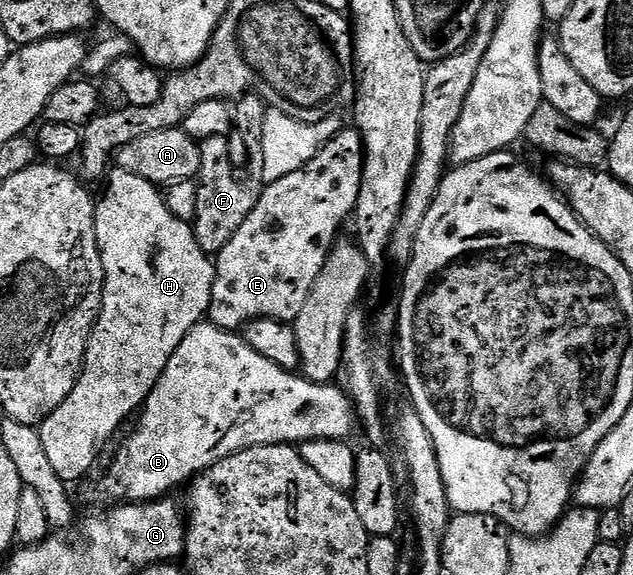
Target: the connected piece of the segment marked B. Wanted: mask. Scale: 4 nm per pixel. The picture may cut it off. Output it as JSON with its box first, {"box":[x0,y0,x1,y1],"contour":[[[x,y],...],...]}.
{"box":[98,321,356,503],"contour":[[[209,321],[198,323],[188,333],[188,337],[184,337],[184,341],[180,341],[180,349],[176,349],[176,353],[172,353],[172,357],[168,361],[168,365],[164,369],[160,381],[154,386],[150,396],[146,398],[145,404],[140,411],[141,415],[142,420],[139,421],[138,428],[127,437],[126,444],[119,449],[118,456],[111,461],[110,468],[106,471],[106,476],[98,483],[99,493],[106,499],[114,499],[110,501],[125,501],[127,503],[149,503],[151,501],[157,501],[169,496],[171,494],[170,490],[173,487],[178,487],[181,483],[183,485],[189,484],[194,476],[202,474],[202,472],[208,470],[214,463],[218,463],[221,459],[229,455],[235,455],[238,451],[243,451],[249,447],[280,445],[281,443],[301,445],[313,439],[341,439],[346,441],[351,438],[349,435],[350,430],[354,427],[354,423],[356,427],[354,408],[350,406],[350,398],[341,387],[331,385],[330,383],[313,383],[301,374],[291,373],[287,368],[268,361],[268,357],[260,357],[260,353],[256,353],[256,349],[252,349],[252,345],[248,345],[241,334],[220,329],[216,325],[212,325]]]}

